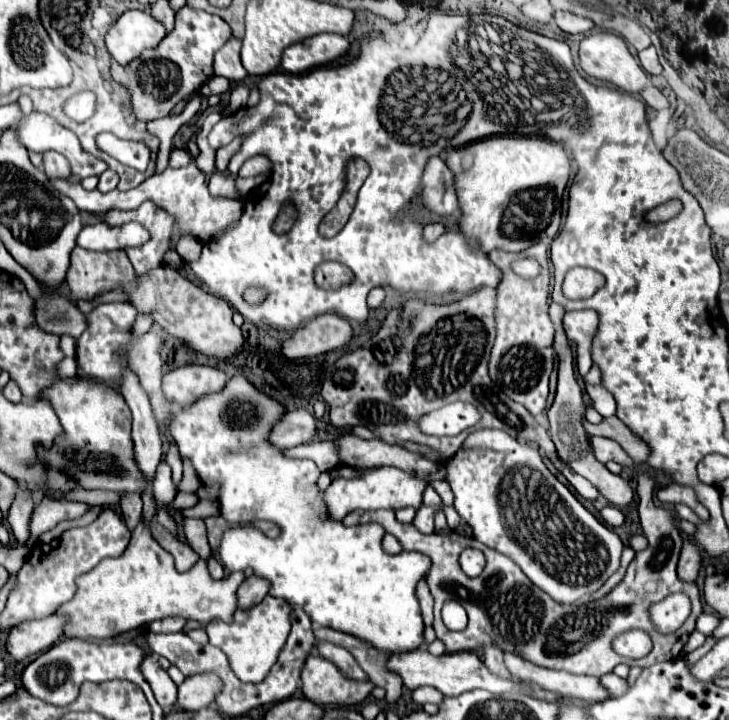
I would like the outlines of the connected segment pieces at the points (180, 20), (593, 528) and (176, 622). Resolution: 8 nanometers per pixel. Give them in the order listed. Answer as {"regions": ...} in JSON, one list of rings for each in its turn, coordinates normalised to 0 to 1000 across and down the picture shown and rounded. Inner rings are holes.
{"regions":[[[[252,8],[241,17],[239,42],[230,44],[211,69],[200,69],[173,92],[154,83],[154,108],[178,125],[184,161],[189,167],[203,169],[233,161],[244,142],[274,125],[291,108],[291,75],[316,50],[318,42],[302,22]]],[[[656,597],[639,608],[612,653],[615,672],[623,683],[623,706],[647,731],[650,747],[705,778],[765,839],[787,839],[804,825],[818,822],[850,789],[856,756],[848,742],[815,719],[774,672],[760,667],[757,656],[743,644],[743,636],[724,617],[713,617],[689,597]]],[[[230,856],[230,858],[222,858],[222,861],[214,861],[214,864],[209,864],[206,867],[206,872],[211,875],[211,878],[225,878],[225,881],[230,881],[230,878],[250,878],[252,875],[252,869],[255,869],[255,858],[244,858],[244,856]]]]}

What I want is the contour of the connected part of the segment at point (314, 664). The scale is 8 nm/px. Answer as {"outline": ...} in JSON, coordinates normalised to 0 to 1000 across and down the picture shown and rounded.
{"outline":[[[442,911],[420,914],[414,931],[414,961],[433,978],[494,978],[513,958],[508,944],[475,942],[453,917]]]}

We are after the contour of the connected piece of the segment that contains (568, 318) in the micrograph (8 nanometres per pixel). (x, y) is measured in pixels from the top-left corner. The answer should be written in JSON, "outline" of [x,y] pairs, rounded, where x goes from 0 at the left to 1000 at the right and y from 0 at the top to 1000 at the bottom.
{"outline":[[[787,431],[772,442],[772,453],[778,469],[791,478],[790,508],[796,522],[804,522],[812,511],[812,469],[818,464],[822,438],[815,431]]]}

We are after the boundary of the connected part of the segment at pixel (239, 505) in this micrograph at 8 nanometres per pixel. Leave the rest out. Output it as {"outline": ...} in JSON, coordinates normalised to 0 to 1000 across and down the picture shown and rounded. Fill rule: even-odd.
{"outline":[[[321,519],[307,542],[280,547],[255,567],[247,567],[233,583],[233,603],[244,617],[247,633],[258,636],[269,650],[277,672],[299,672],[302,717],[321,733],[305,742],[299,772],[305,786],[316,794],[343,789],[351,800],[373,808],[370,825],[390,831],[398,842],[412,842],[425,858],[442,869],[453,869],[469,878],[483,878],[488,886],[508,892],[519,903],[551,906],[568,903],[579,894],[582,867],[576,839],[571,831],[573,806],[590,792],[590,775],[579,767],[549,767],[535,772],[524,761],[527,733],[516,725],[499,731],[475,731],[466,722],[450,717],[450,703],[436,678],[436,647],[428,639],[406,639],[390,633],[390,628],[370,617],[368,606],[373,594],[387,583],[392,567],[373,550],[354,542],[332,519]],[[348,719],[373,722],[387,733],[384,747],[365,747],[343,728]]]}

